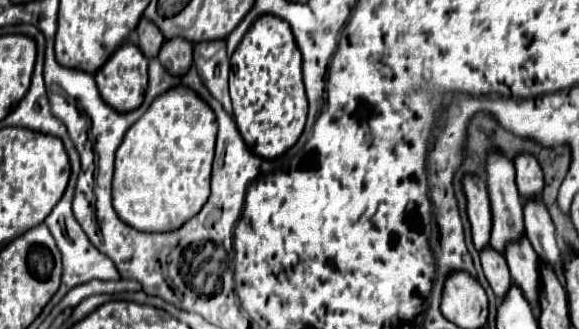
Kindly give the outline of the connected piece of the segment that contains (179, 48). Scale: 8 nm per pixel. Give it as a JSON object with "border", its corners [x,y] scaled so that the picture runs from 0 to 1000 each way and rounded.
{"border":[[[313,112],[288,119],[271,173],[295,228],[320,228],[333,191],[333,131]]]}

